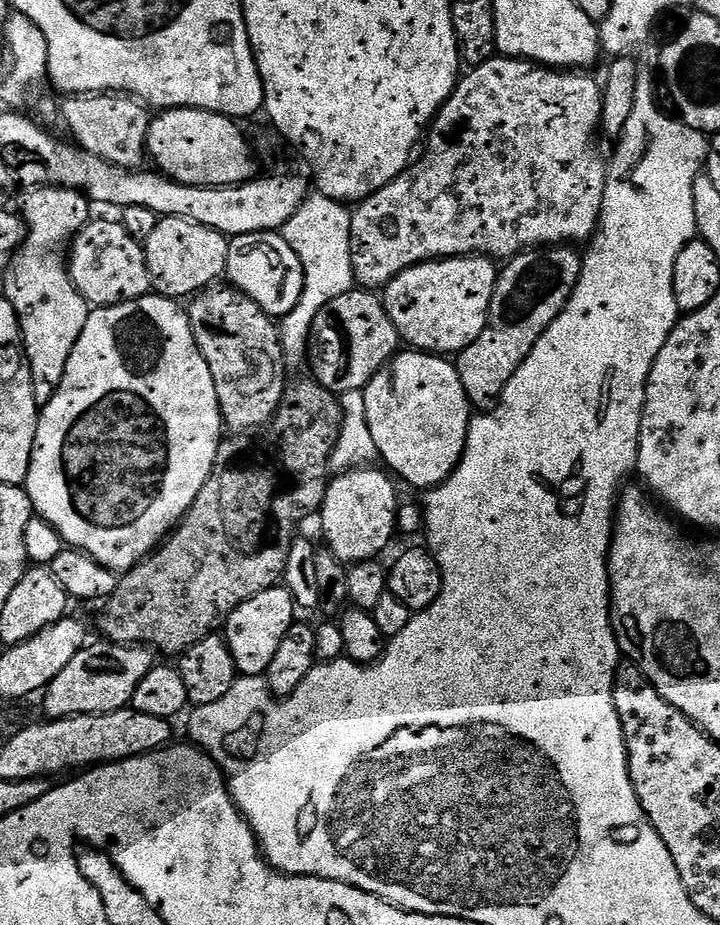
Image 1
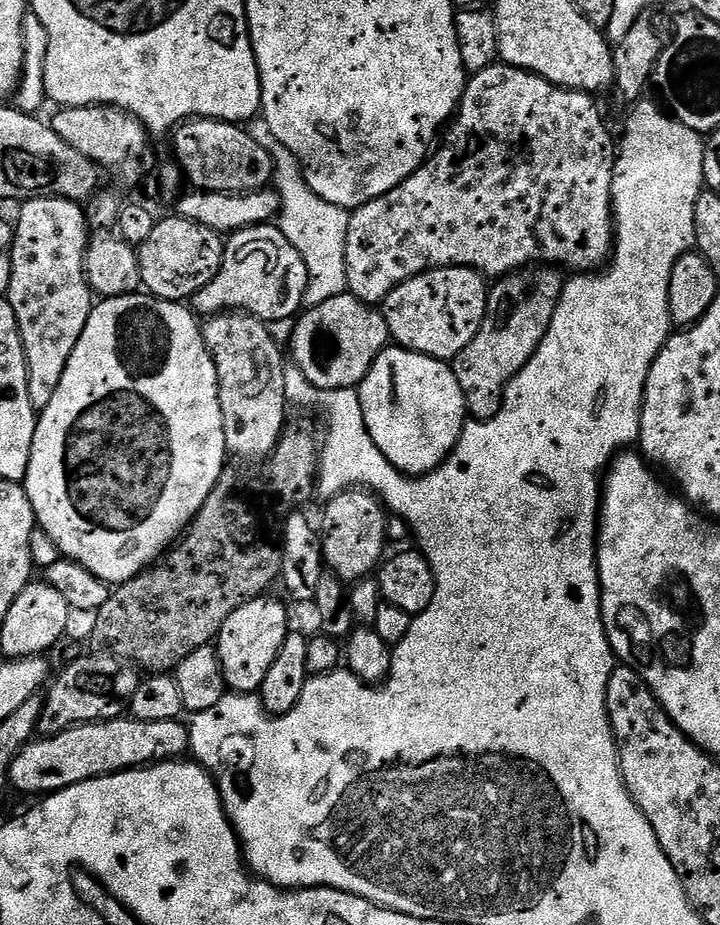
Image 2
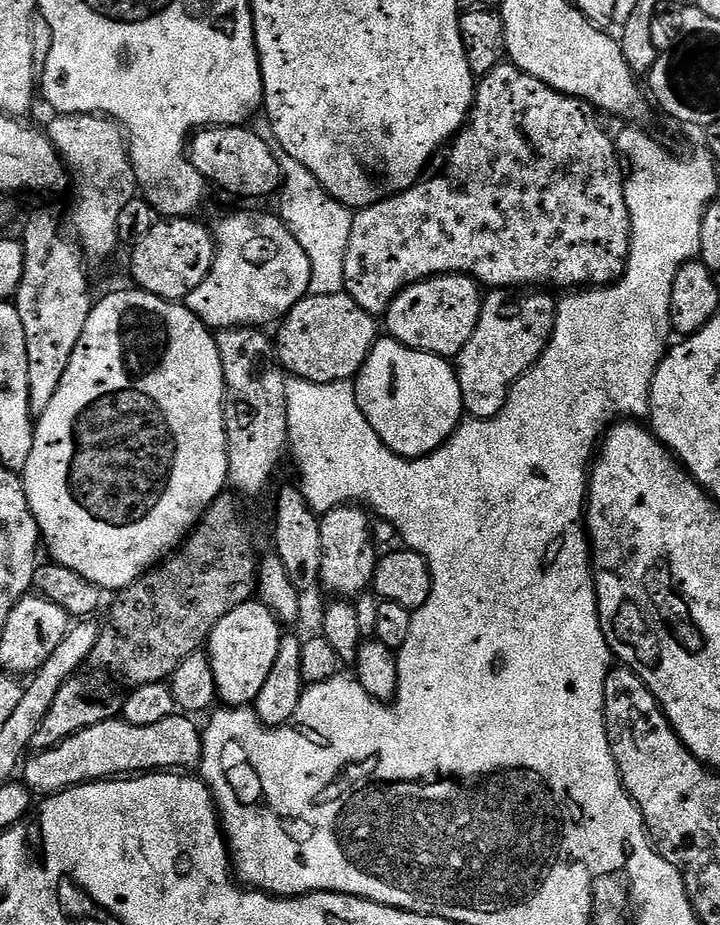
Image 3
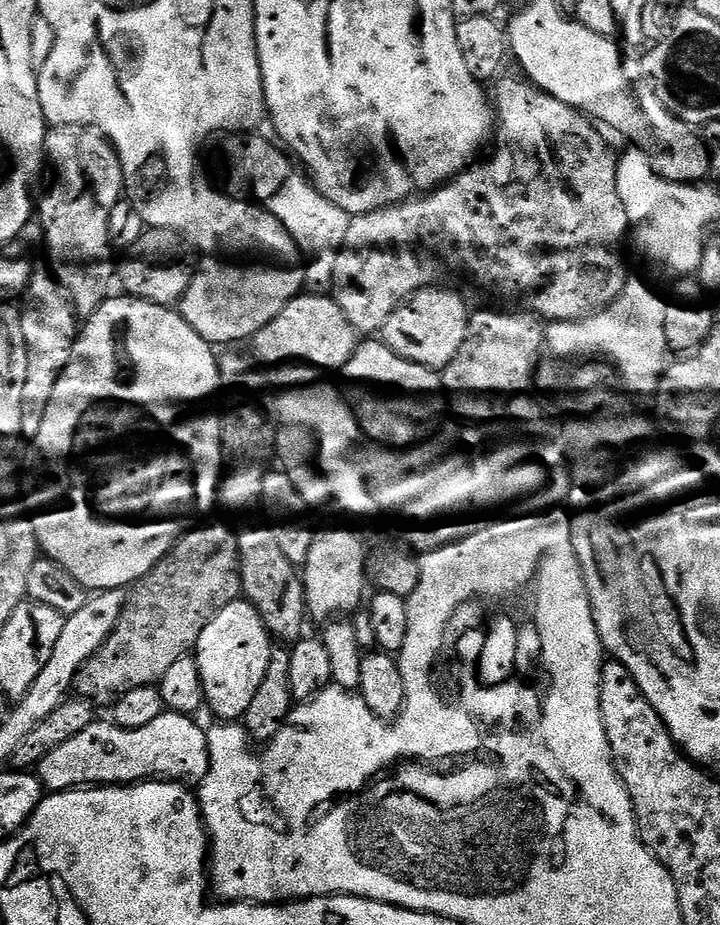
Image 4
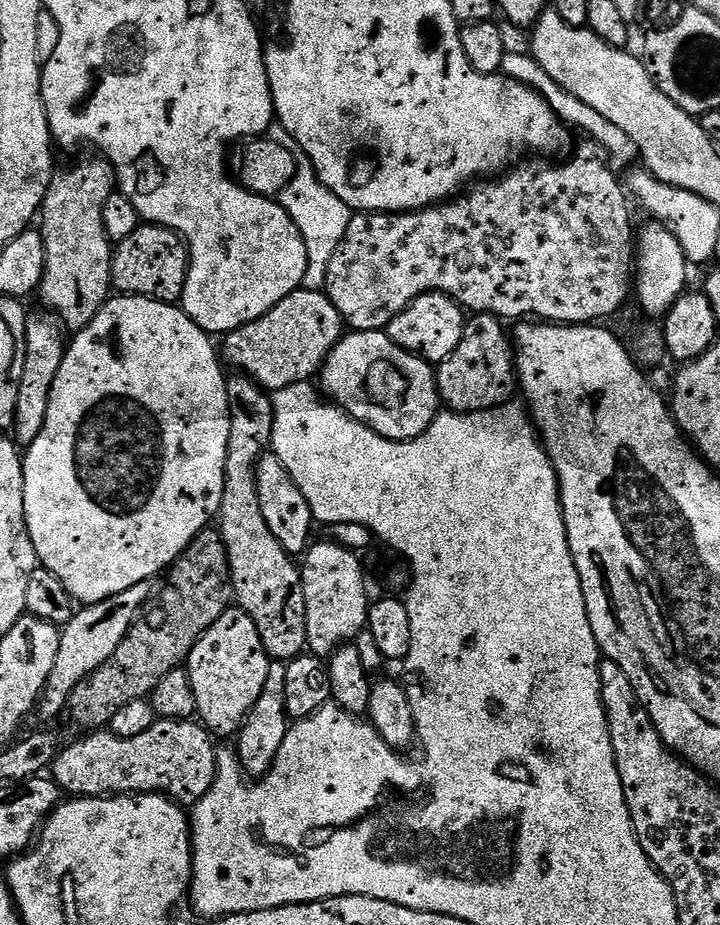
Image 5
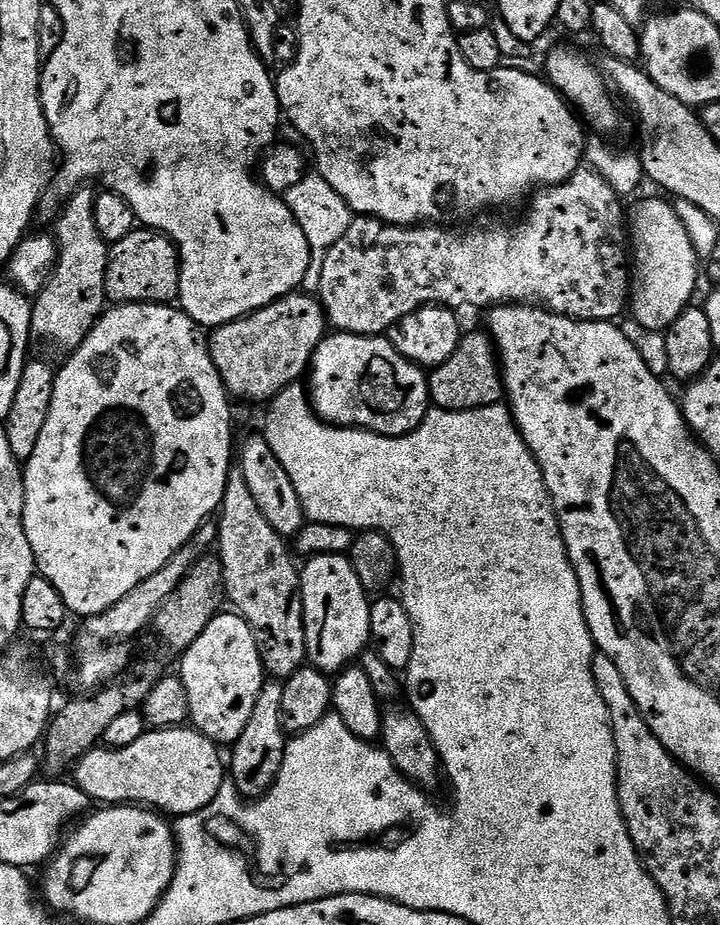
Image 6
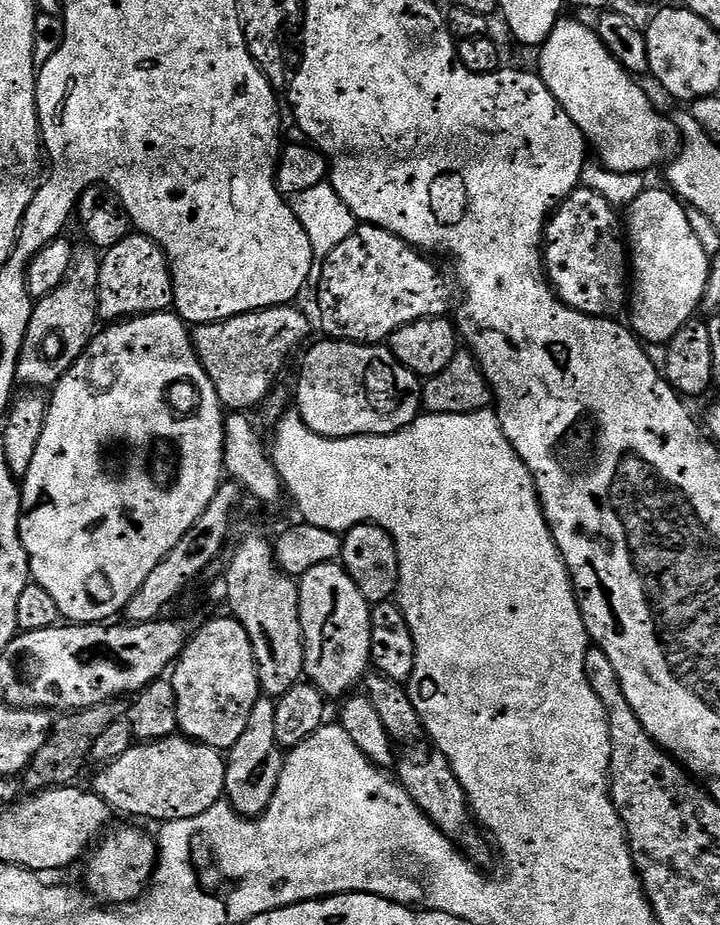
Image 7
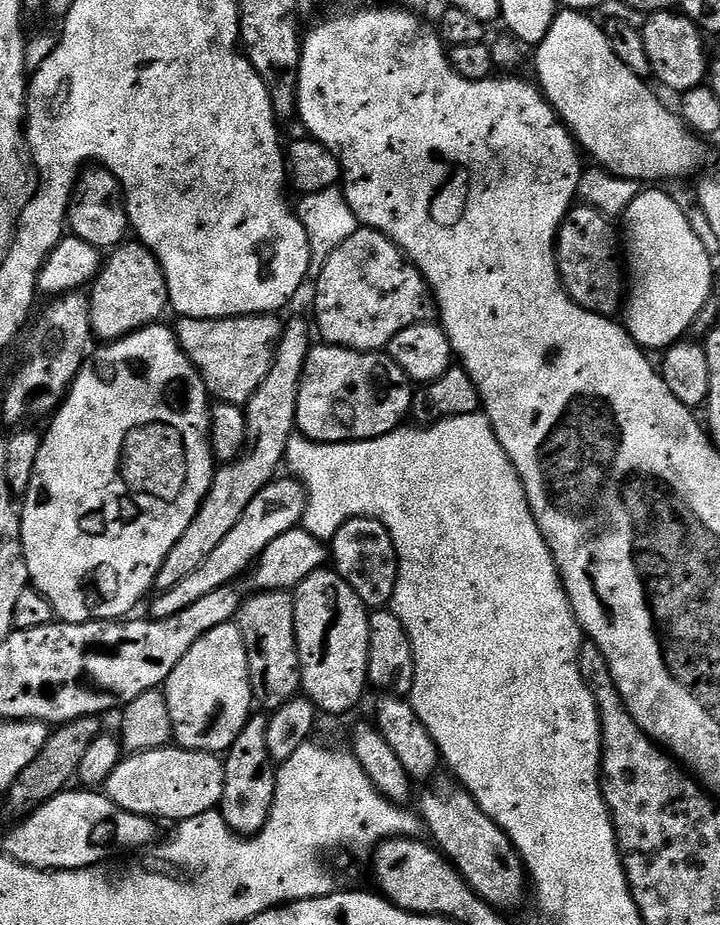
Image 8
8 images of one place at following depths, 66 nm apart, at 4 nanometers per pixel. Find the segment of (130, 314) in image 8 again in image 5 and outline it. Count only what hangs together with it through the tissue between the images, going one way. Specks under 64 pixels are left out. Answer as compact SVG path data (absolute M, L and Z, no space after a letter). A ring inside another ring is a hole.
M145 223L130 238L115 245L112 253L112 286L126 296L150 296L164 304L176 304L183 297L188 277L188 246L171 228Z

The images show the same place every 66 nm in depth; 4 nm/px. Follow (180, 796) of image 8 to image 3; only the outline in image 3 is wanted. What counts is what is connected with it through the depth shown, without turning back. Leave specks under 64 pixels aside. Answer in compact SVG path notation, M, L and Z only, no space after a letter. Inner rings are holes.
M184 714L154 722L154 726L134 726L123 718L113 718L98 726L90 726L53 748L29 755L22 764L23 783L33 793L55 794L65 788L98 780L128 778L133 774L166 772L169 770L192 770L199 765L204 752L201 729L195 719Z

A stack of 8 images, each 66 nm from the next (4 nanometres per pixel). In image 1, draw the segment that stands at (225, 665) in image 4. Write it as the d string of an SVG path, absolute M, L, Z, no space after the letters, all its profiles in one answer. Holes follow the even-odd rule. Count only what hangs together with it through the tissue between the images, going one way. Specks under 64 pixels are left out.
M284 586L271 588L242 602L242 606L238 606L234 614L230 614L228 623L222 629L222 635L230 646L230 654L234 654L236 670L240 676L263 677L267 673L270 662L274 662L278 645L282 643L282 638L286 638L286 630L290 630L297 619L296 615L297 606Z

